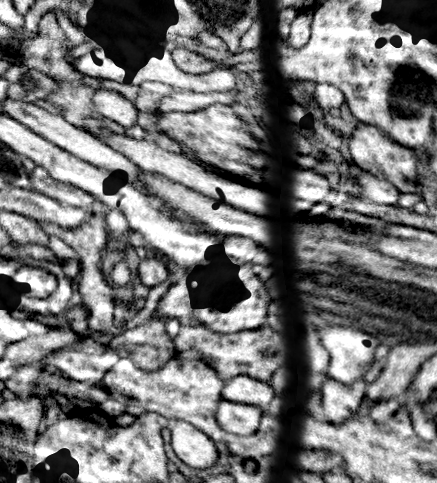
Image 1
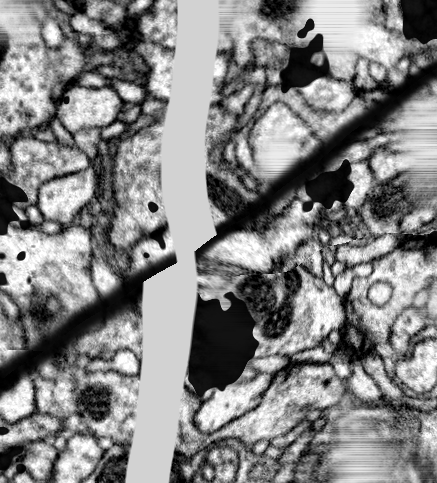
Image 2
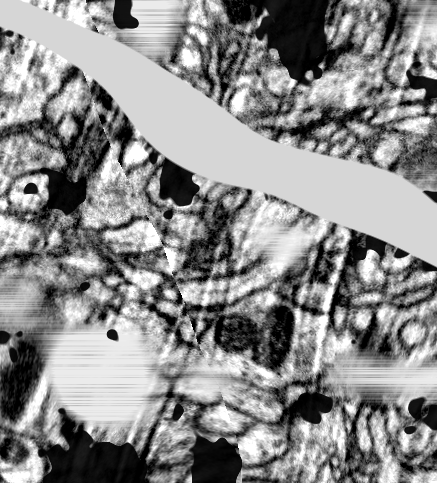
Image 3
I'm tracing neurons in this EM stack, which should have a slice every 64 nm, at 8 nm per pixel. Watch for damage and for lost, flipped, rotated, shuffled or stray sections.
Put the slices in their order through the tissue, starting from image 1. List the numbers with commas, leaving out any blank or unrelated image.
1, 3, 2

